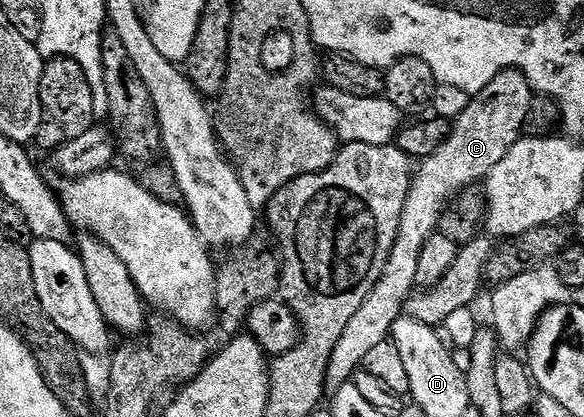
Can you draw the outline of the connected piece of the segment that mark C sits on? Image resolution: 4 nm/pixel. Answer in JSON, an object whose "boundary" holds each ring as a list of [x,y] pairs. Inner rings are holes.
{"boundary":[[[502,71],[484,89],[471,98],[468,109],[453,120],[448,141],[436,149],[426,159],[421,160],[410,184],[410,192],[404,201],[404,213],[400,217],[400,229],[388,265],[380,273],[380,281],[368,293],[368,301],[360,305],[352,321],[344,328],[336,349],[332,351],[332,361],[328,363],[326,390],[333,393],[345,383],[351,382],[363,370],[370,350],[385,339],[391,338],[398,319],[403,318],[406,302],[415,294],[416,265],[420,265],[420,253],[424,245],[438,231],[438,222],[447,206],[472,186],[481,184],[486,176],[504,161],[504,157],[523,138],[524,117],[528,117],[528,105],[536,98],[536,92],[522,71]]]}

